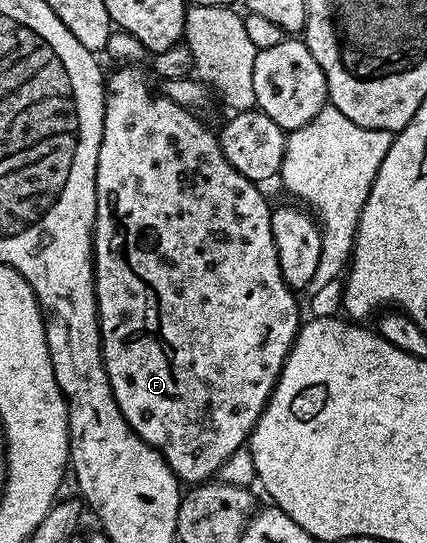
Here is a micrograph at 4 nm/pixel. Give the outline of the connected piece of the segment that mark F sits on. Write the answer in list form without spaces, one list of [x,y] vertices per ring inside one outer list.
[[[120,65],[115,69],[117,71],[113,75],[109,74],[106,79],[104,132],[102,133],[102,145],[98,149],[98,169],[96,170],[96,220],[92,230],[92,265],[96,268],[96,308],[100,314],[100,352],[104,355],[104,368],[108,374],[110,389],[118,401],[118,409],[122,409],[122,417],[126,417],[126,421],[132,426],[134,433],[138,433],[138,437],[142,437],[142,441],[146,441],[154,450],[160,452],[160,456],[168,462],[170,469],[176,474],[176,478],[180,480],[181,484],[199,485],[211,480],[219,472],[220,467],[232,457],[232,454],[247,444],[249,435],[256,428],[258,417],[263,413],[268,399],[272,396],[274,385],[282,373],[282,365],[290,353],[296,334],[300,331],[302,316],[300,316],[300,307],[296,304],[298,295],[297,292],[286,285],[286,281],[282,277],[282,269],[278,265],[278,251],[274,245],[274,233],[272,232],[273,208],[271,206],[268,207],[263,193],[260,192],[261,188],[253,183],[251,179],[242,177],[242,173],[238,173],[234,169],[234,165],[230,165],[230,161],[226,161],[226,157],[220,148],[217,132],[215,130],[211,131],[196,116],[199,114],[193,113],[189,108],[181,107],[164,94],[156,91],[155,93],[152,92],[152,87],[148,84],[147,77],[139,71],[141,69],[139,66]]]

